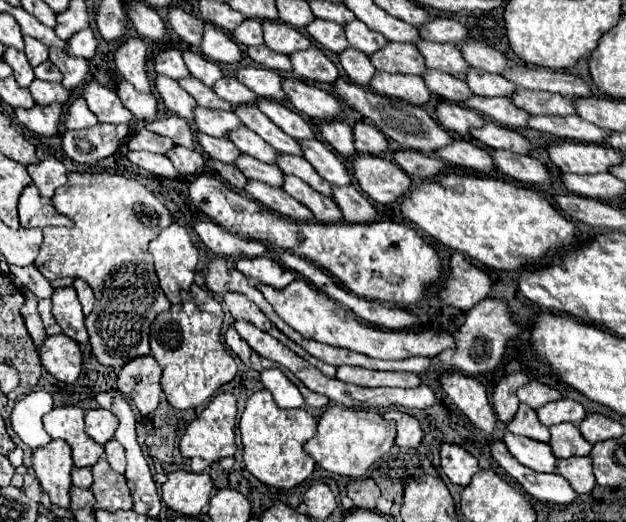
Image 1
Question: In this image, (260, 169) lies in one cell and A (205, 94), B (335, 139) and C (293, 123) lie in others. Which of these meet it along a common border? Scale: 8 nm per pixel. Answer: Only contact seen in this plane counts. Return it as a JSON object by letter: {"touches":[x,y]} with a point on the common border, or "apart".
{"A":"apart","B":"apart","C":"apart"}

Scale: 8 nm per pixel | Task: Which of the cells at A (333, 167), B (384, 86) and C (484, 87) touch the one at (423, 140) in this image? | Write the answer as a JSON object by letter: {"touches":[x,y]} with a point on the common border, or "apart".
{"A":"apart","B":{"touches":[396,98]},"C":"apart"}

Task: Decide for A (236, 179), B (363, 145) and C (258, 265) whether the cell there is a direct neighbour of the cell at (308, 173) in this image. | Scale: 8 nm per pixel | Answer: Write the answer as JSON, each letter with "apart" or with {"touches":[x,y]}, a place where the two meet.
{"A":"apart","B":"apart","C":"apart"}

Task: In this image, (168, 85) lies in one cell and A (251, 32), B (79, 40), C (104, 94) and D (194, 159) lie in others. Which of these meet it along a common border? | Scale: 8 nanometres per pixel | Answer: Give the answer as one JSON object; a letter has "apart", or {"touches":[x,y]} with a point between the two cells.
{"A":"apart","B":"apart","C":"apart","D":"apart"}

